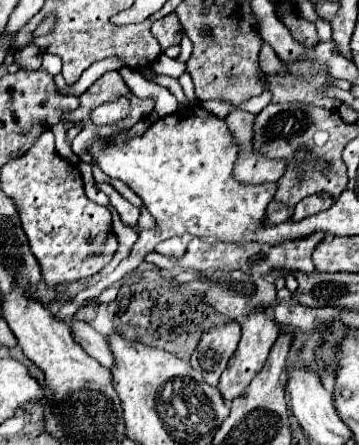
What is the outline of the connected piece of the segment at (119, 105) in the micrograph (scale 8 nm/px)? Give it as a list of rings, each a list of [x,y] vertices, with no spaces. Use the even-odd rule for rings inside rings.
[[[119,96],[115,100],[109,100],[105,104],[99,104],[91,110],[91,120],[97,126],[109,126],[125,120],[131,110],[131,100],[127,96]]]

